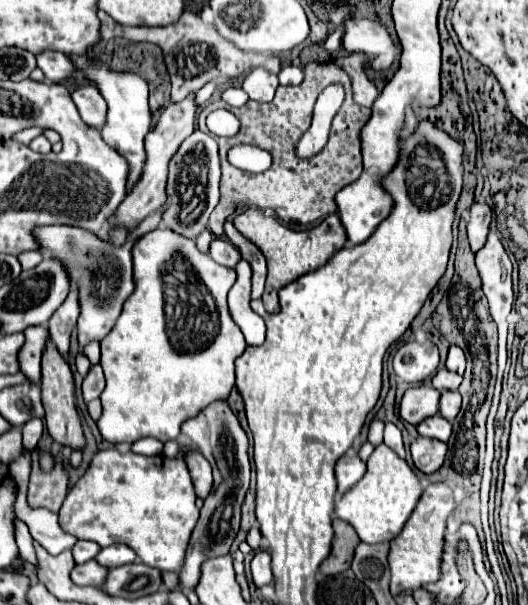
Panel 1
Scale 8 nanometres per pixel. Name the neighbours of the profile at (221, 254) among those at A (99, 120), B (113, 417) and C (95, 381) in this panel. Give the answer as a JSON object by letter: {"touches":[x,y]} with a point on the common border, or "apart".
{"A":"apart","B":{"touches":[219,263]},"C":"apart"}

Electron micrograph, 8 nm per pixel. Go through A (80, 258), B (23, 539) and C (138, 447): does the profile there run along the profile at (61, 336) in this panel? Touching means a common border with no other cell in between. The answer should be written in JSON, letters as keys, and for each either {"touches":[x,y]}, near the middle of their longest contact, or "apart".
{"A":{"touches":[79,304]},"B":"apart","C":"apart"}

